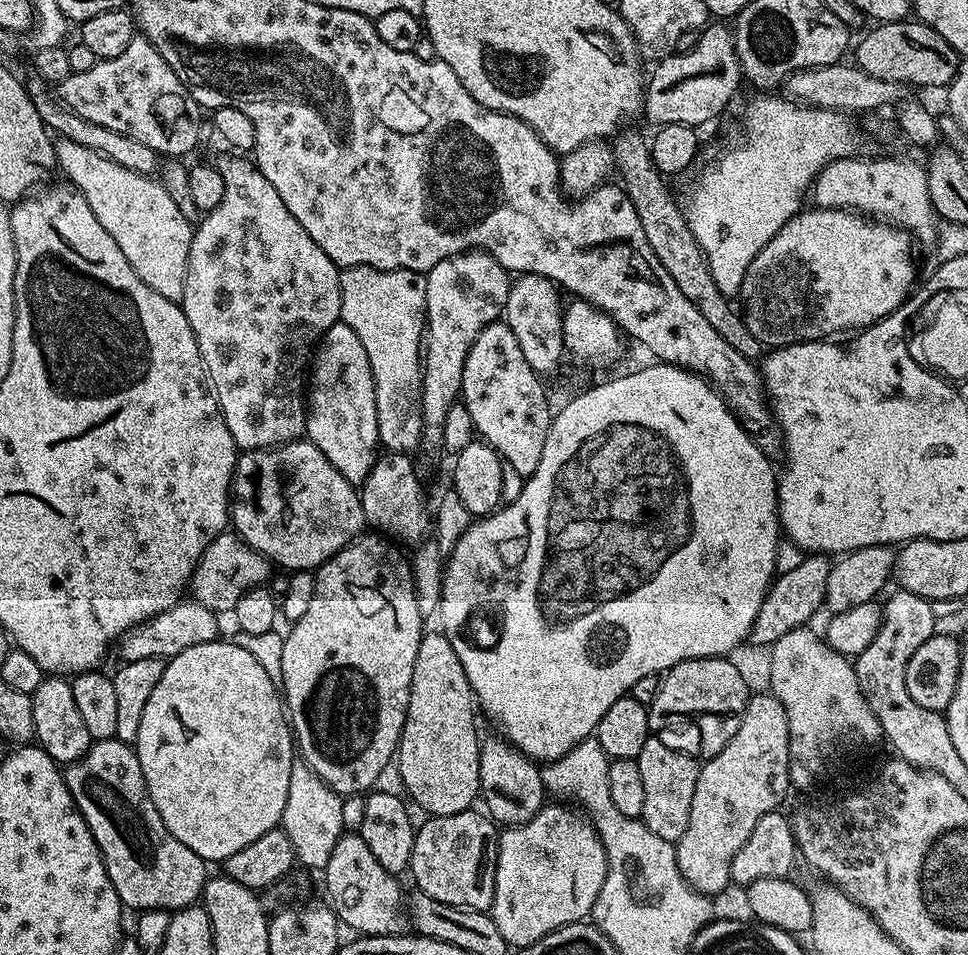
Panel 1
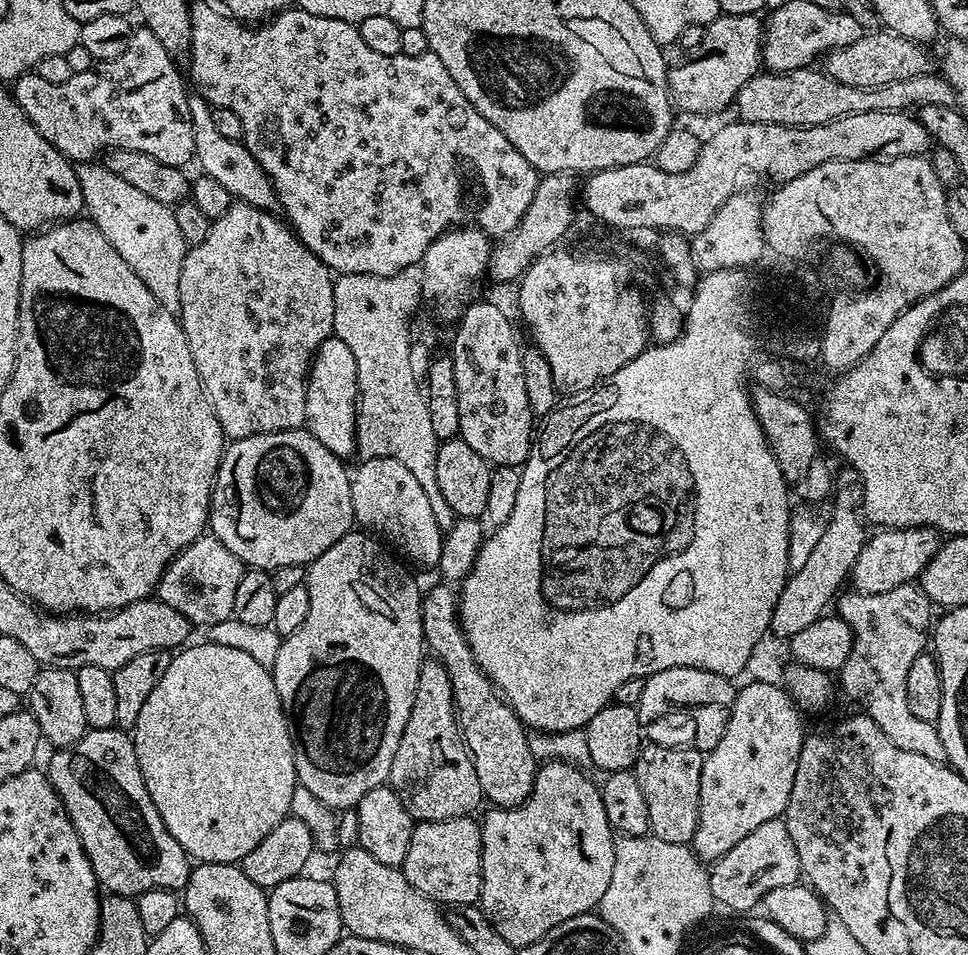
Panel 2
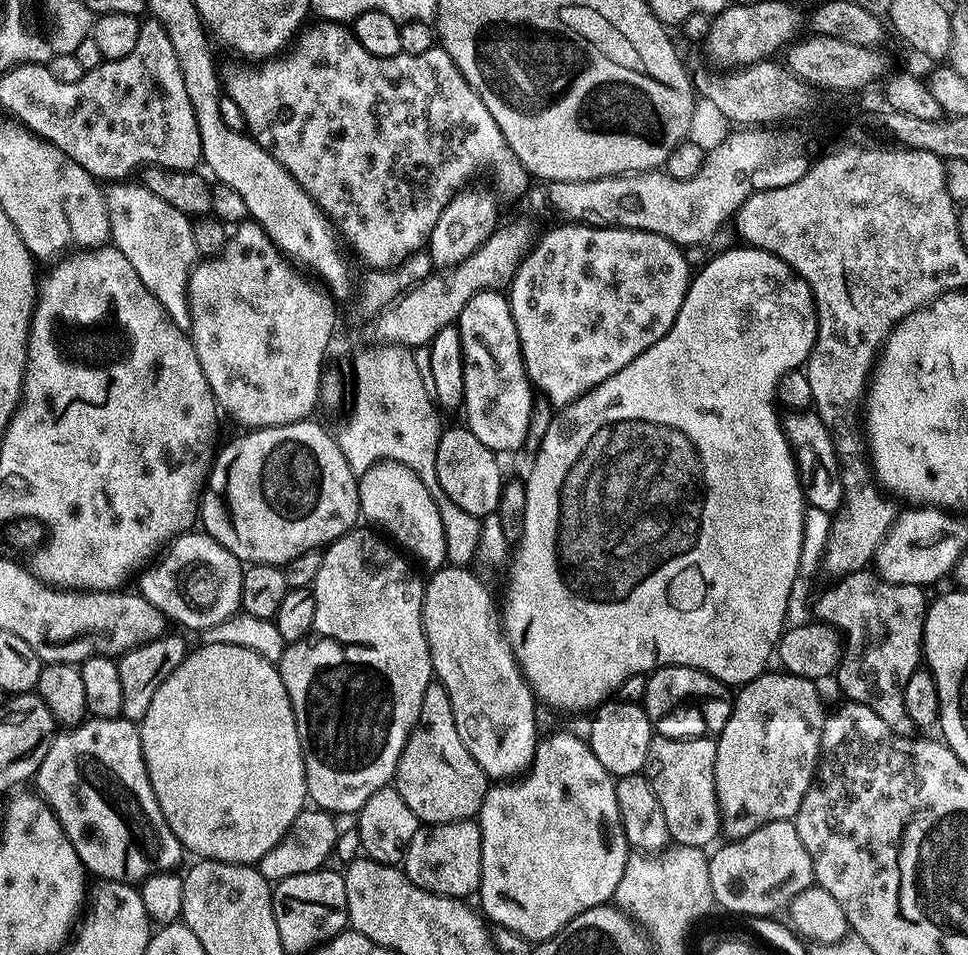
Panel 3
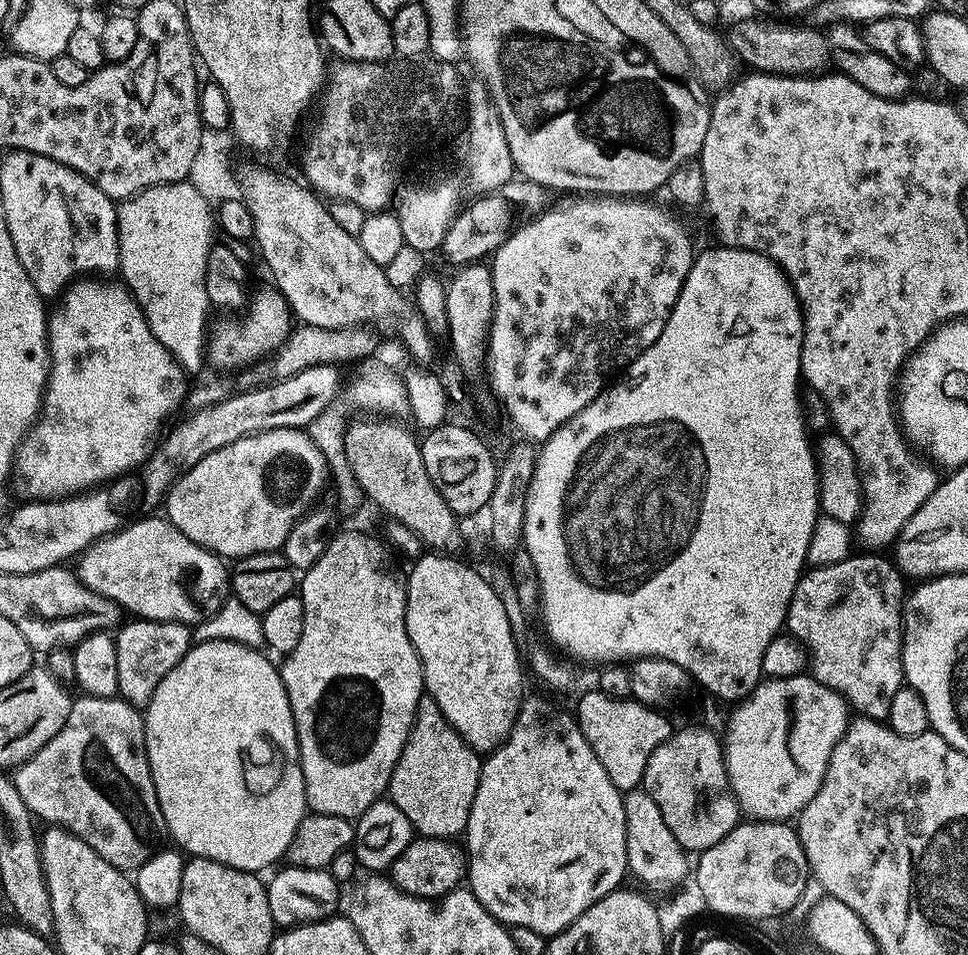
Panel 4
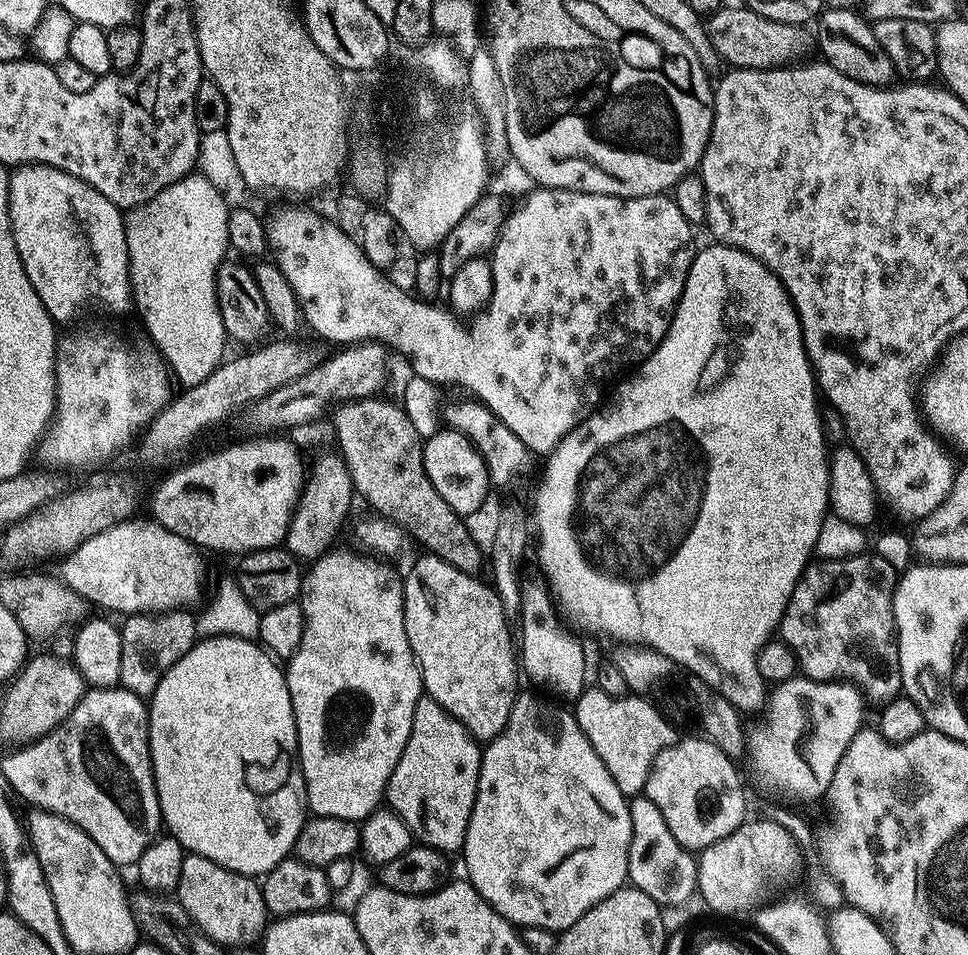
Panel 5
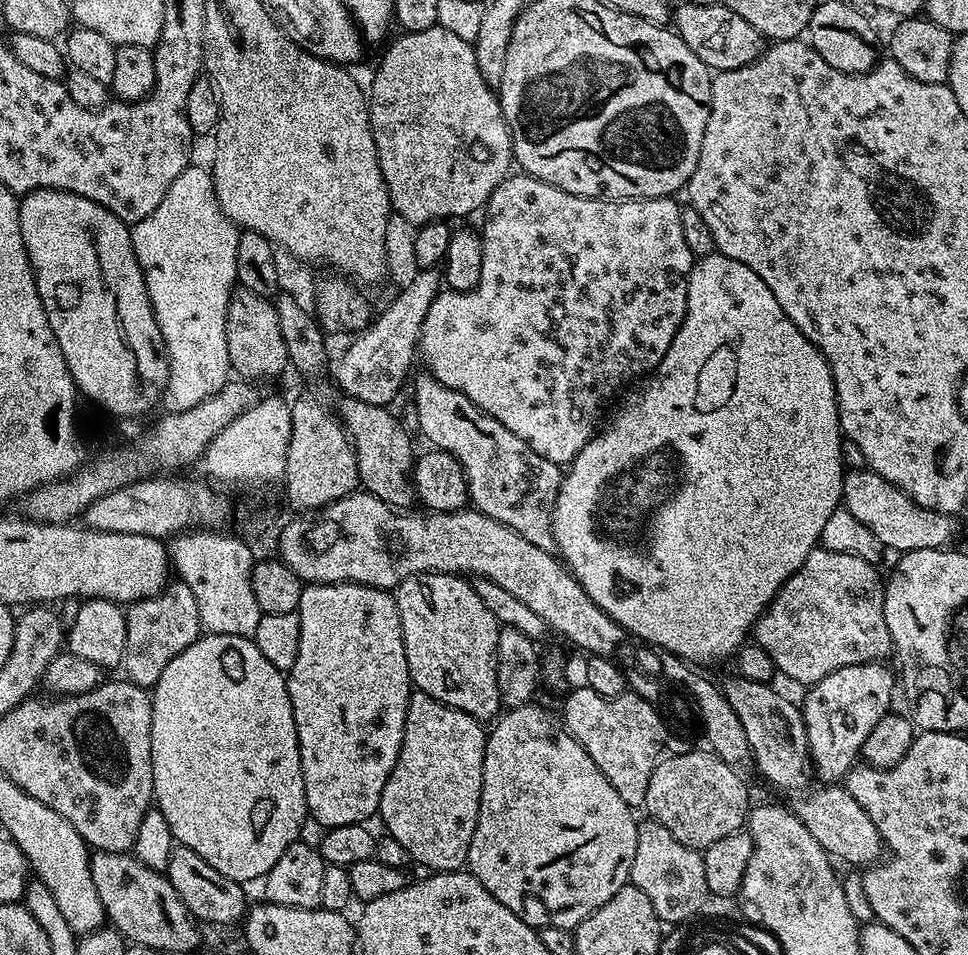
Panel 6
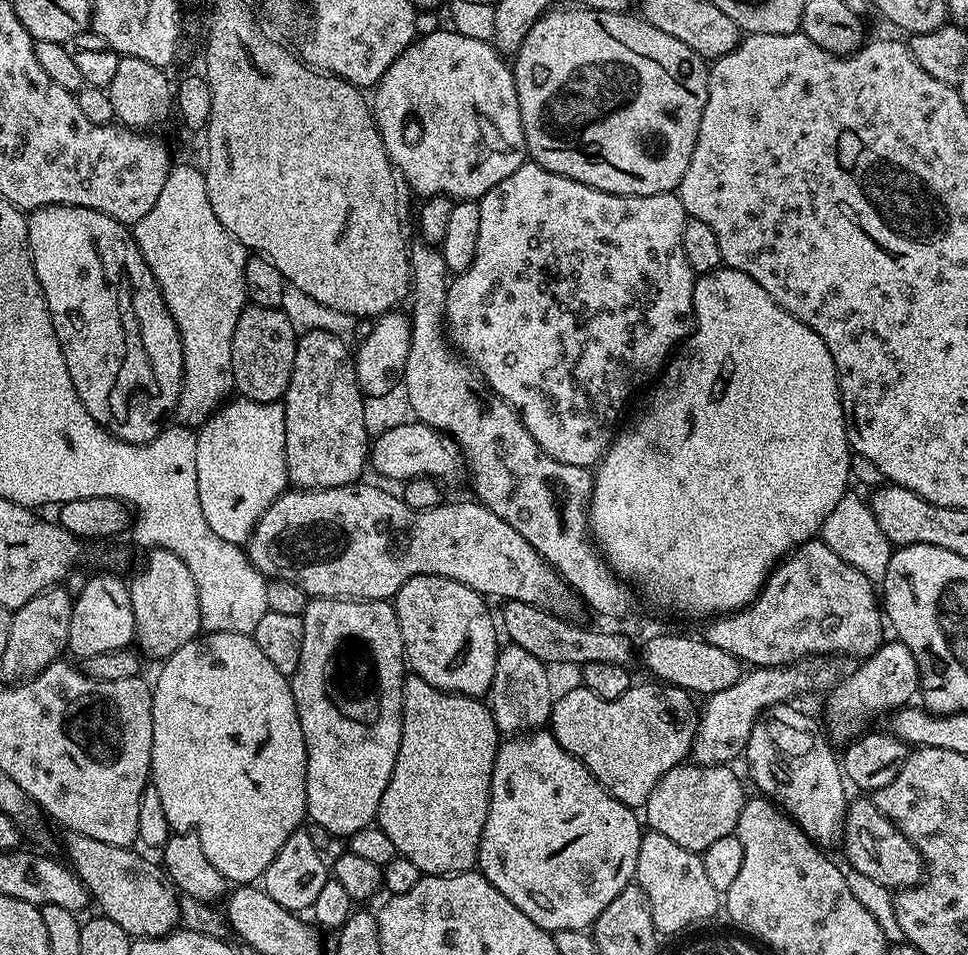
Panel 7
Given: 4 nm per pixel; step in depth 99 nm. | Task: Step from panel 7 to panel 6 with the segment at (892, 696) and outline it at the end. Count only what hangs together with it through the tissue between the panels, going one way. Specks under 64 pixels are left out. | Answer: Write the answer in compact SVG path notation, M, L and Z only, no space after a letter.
M884 662L875 664L855 664L846 666L807 689L808 697L802 704L804 726L808 731L808 755L812 757L812 767L817 777L821 776L824 782L840 782L847 776L848 771L857 763L861 755L866 738L874 726L887 716L892 704L892 691L897 691L898 680L892 677L889 665Z

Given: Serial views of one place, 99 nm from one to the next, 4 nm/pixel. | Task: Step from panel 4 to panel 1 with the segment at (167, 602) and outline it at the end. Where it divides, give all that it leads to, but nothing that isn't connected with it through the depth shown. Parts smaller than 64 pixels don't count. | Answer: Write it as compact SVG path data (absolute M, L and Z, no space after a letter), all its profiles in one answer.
M235 531L220 532L206 546L204 557L192 572L190 596L202 606L217 614L231 613L235 609L238 598L246 594L248 588L261 587L269 579L270 562L258 550L251 548Z

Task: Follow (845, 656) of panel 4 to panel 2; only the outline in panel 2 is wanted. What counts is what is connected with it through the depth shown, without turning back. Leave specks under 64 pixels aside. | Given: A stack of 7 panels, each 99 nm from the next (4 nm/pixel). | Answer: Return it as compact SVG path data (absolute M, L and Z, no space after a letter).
M911 583L894 586L894 590L886 590L886 594L866 594L848 590L839 597L839 604L838 615L852 628L852 649L846 662L840 667L839 687L841 684L845 694L853 696L864 707L861 709L877 724L882 734L886 734L886 738L894 742L894 746L902 750L910 750L910 754L922 754L931 760L943 761L945 755L939 727L931 720L916 717L910 710L910 702L906 694L906 674L910 674L910 665L914 663L914 658L921 656L930 644L930 629L934 624L932 601L928 599L923 588Z

